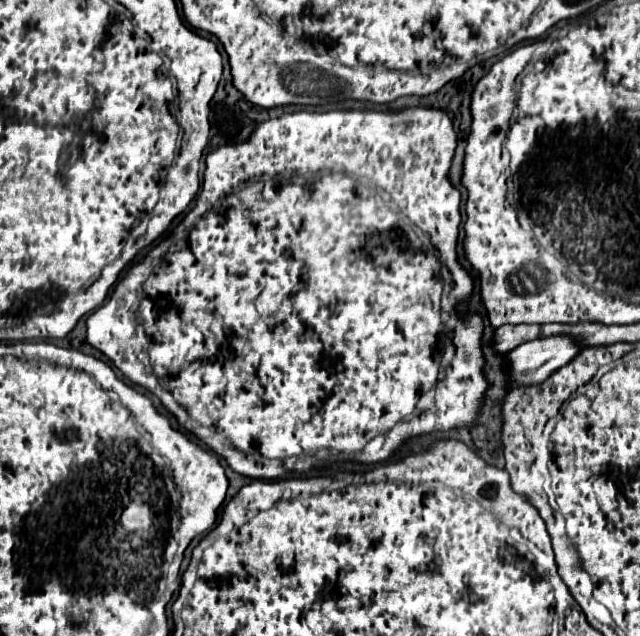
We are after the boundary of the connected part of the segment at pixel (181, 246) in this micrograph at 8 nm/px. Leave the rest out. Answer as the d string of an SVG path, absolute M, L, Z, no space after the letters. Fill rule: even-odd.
M418 106L418 108L404 108L404 110L398 110L398 112L376 112L376 110L362 110L362 112L360 112L360 110L346 110L346 112L332 110L332 112L324 112L324 114L318 114L318 112L314 112L314 114L310 114L310 112L294 112L294 114L284 114L282 118L274 118L274 120L262 122L262 124L254 130L254 134L250 136L248 142L238 144L238 146L218 148L218 150L212 150L212 152L206 156L206 170L204 170L204 182L202 182L202 192L200 192L198 204L196 204L196 208L182 220L182 224L176 226L174 232L166 238L172 246L160 242L160 244L152 250L152 254L148 254L142 261L128 268L126 276L118 281L116 290L114 290L114 294L110 296L110 300L108 300L106 304L102 304L94 314L88 316L88 322L86 322L86 324L88 324L88 342L90 342L94 348L98 348L104 356L108 356L108 360L110 360L118 370L122 370L124 376L126 376L128 372L132 372L132 374L138 372L136 378L132 376L132 382L136 382L136 384L140 384L140 386L144 386L144 388L148 386L148 390L150 390L152 394L154 392L154 394L162 400L162 404L178 418L178 422L180 422L186 430L192 430L192 434L196 434L210 450L214 450L214 452L218 452L222 458L226 458L226 462L230 464L232 470L236 470L238 474L248 476L248 478L262 478L262 480L282 478L282 476L288 472L288 468L284 468L284 462L274 460L274 458L300 456L300 454L308 454L308 452L314 454L314 452L318 452L318 450L322 450L322 448L332 448L332 450L338 450L338 452L344 452L344 450L352 452L352 454L338 454L338 460L340 460L340 458L348 458L348 460L356 460L356 462L362 462L362 464L368 464L368 462L374 464L374 462L382 462L382 460L390 458L390 454L394 452L394 448L396 448L402 440L406 440L406 438L410 438L410 436L416 436L416 434L422 434L422 432L448 432L448 430L474 426L483 405L482 396L484 396L484 392L486 392L486 388L488 388L488 382L486 382L486 378L484 378L484 374L482 374L482 366L484 366L484 358L482 358L482 352L480 352L482 320L480 320L480 316L476 316L475 313L471 313L467 319L466 317L462 318L456 311L456 306L460 301L470 299L472 278L470 278L470 274L468 274L468 272L458 264L458 260L456 260L456 240L458 240L458 226L460 226L460 192L458 192L458 190L450 184L450 180L448 180L448 170L450 170L450 162L452 162L454 150L456 150L456 132L454 132L454 128L452 128L452 122L450 122L450 118L448 118L442 110L436 110L436 108L422 108L422 106ZM440 262L446 266L452 276L452 287L443 289L443 293L442 282L440 282L440 278L438 278L438 274L436 274L436 270L440 268ZM137 310L140 310L140 312L138 312L140 328L144 328L144 332L152 338L150 348L148 348L150 343L148 336L146 336L144 332L136 332L138 323L135 313ZM442 323L450 339L449 341L448 339L441 339L441 350L439 351L443 353L441 363L449 363L450 366L446 370L446 375L439 380L436 386L434 406L432 406L430 410L426 410L426 412L420 412L420 414L412 418L412 420L408 420L410 416L414 416L416 402L418 402L420 394L422 394L422 392L428 392L428 390L432 388L432 384L436 382L436 378L438 378L440 360L436 358L436 350L438 350L438 338L440 338L440 334L442 334ZM154 374L158 376L160 384L162 384L164 388L168 388L168 392L172 392L174 396L168 396L166 390L164 390L164 394L162 394L160 390L154 388L154 386L160 386L160 384L156 384L156 376L154 376ZM174 398L176 398L176 400L190 412L190 416L192 416L194 420L198 420L200 424L192 424L192 420L188 420L188 412L184 412L184 408L180 408L180 404L176 404ZM244 452L250 452L252 458L266 458L268 464L256 464L256 460L248 460L248 456L244 456Z

